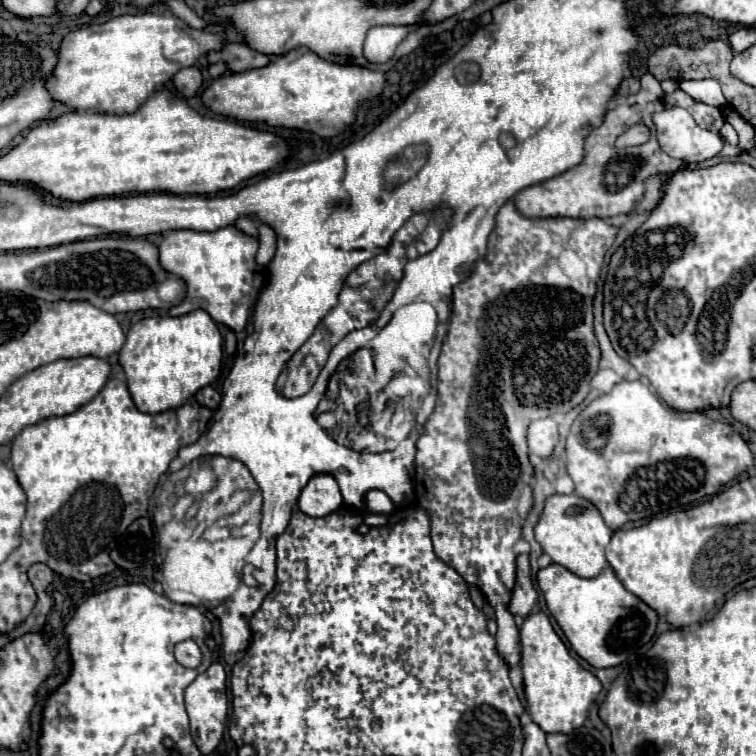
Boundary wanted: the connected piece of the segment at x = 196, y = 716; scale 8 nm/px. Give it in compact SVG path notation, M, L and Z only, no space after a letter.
M212 662L210 668L202 674L196 676L196 680L186 688L184 692L184 702L186 702L186 712L190 718L190 730L194 744L202 754L210 754L218 748L226 718L228 718L228 696L226 696L226 672L220 662Z

